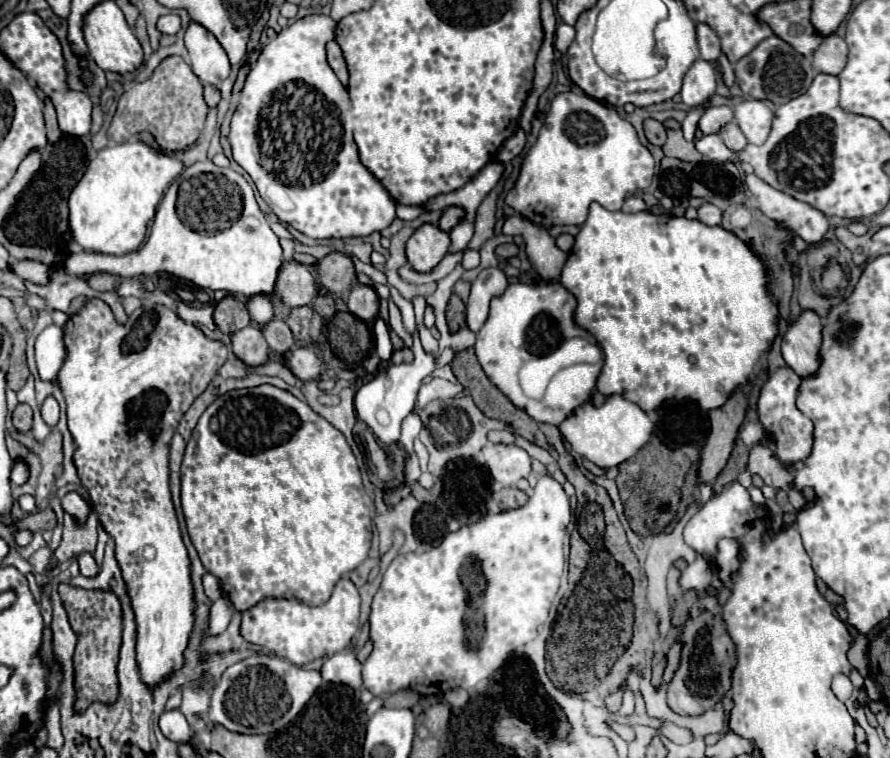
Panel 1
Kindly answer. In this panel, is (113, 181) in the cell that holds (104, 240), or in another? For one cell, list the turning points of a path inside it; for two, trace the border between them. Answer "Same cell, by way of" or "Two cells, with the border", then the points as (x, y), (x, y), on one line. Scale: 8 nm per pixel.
Same cell, by way of (115, 211)

